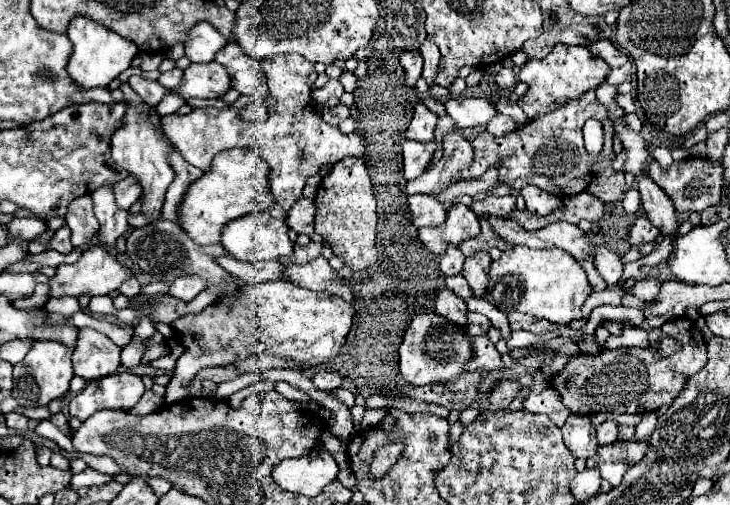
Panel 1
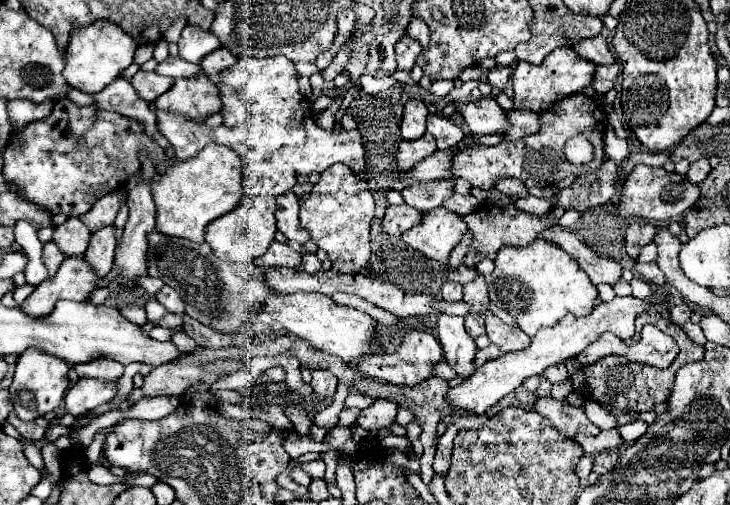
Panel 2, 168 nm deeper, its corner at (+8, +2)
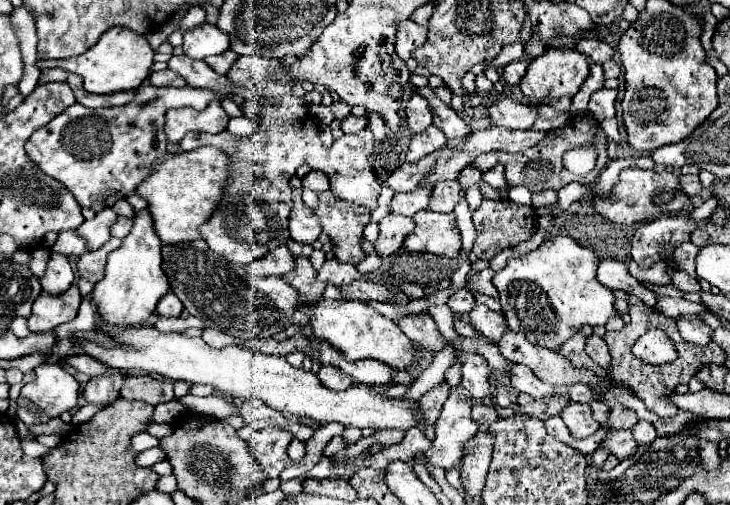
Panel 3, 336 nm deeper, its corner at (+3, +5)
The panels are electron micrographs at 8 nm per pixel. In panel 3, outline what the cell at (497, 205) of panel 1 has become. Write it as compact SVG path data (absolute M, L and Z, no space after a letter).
M450 181L450 185L434 185L428 209L438 213L452 213L454 207L460 203L460 199L462 195L458 181Z

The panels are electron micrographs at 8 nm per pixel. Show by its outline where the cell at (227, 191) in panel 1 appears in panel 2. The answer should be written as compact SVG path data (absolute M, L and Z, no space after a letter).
M207 144L189 160L173 162L173 168L165 176L153 180L153 198L157 206L157 232L173 238L187 238L203 242L203 234L209 222L227 214L243 200L243 166L241 156L217 144Z

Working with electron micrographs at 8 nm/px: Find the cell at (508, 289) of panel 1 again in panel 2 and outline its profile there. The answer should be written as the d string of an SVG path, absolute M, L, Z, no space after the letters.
M537 238L533 244L523 248L503 246L495 258L495 270L485 276L485 280L489 300L501 310L509 312L517 320L517 326L531 338L539 328L557 324L565 314L589 314L599 296L597 288L589 284L589 278L577 266L577 262L559 246L553 246L543 238Z

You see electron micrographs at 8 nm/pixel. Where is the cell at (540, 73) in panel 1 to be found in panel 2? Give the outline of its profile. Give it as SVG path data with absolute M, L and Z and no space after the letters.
M557 48L551 54L545 56L545 60L535 66L529 62L519 62L515 72L513 72L513 90L515 90L515 106L519 110L545 110L551 108L557 100L563 100L565 96L577 94L579 90L587 88L593 80L593 70L597 66L581 56L575 54L573 48Z

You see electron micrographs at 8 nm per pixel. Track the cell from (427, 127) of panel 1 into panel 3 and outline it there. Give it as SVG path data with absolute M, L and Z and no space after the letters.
M414 93L406 105L406 115L408 115L408 127L412 133L422 133L432 125L432 111L428 101Z

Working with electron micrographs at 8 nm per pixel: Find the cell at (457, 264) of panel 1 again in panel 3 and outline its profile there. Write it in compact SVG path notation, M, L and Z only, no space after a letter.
M472 269L466 275L466 287L470 291L476 291L476 293L484 293L484 295L498 297L498 291L492 285L492 277L494 277L494 271L492 269L482 269L482 271L474 271Z

